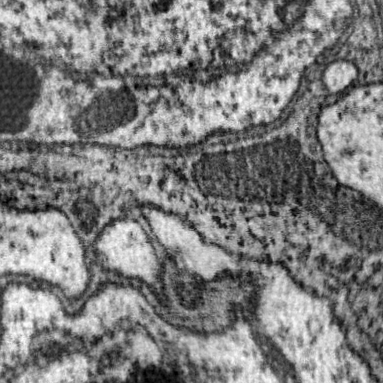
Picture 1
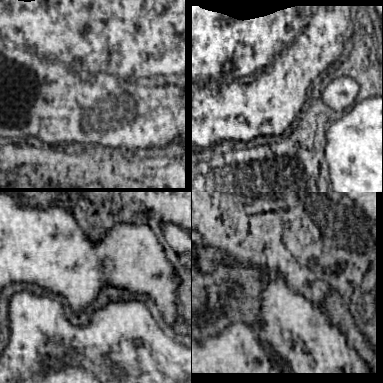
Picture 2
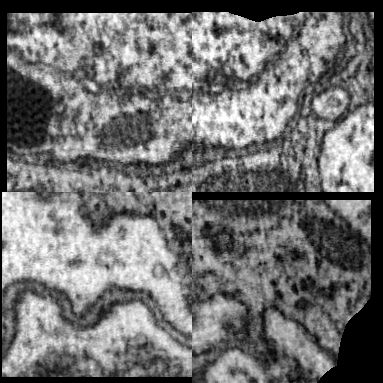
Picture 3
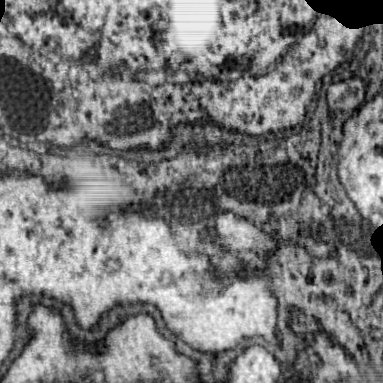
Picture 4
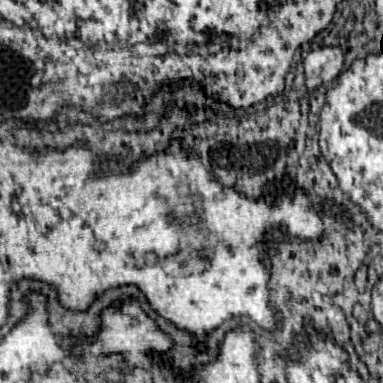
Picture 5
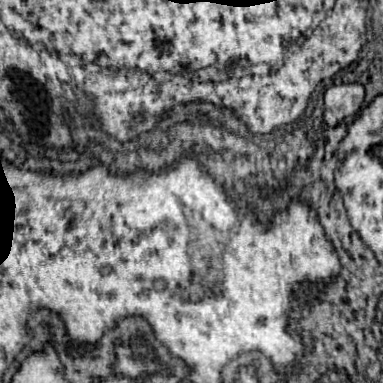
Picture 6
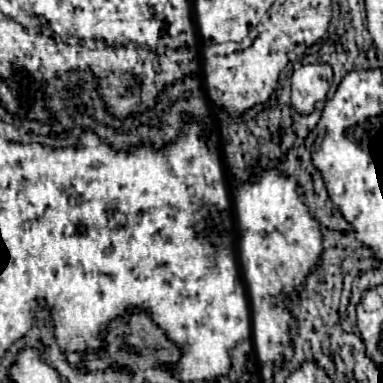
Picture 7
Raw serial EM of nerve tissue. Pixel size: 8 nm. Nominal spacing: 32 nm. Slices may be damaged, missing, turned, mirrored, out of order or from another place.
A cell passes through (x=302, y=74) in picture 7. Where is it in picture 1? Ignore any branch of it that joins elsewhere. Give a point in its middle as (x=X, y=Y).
(x=341, y=74)

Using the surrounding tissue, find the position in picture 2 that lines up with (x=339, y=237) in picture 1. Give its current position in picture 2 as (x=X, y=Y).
(x=329, y=242)

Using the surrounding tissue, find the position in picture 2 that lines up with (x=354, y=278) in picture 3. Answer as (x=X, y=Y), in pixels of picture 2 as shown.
(x=359, y=257)

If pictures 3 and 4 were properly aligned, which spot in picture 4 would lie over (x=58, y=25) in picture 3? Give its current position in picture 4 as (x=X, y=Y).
(x=60, y=14)

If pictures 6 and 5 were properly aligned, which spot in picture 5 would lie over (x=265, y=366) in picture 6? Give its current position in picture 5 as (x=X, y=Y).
(x=253, y=336)

